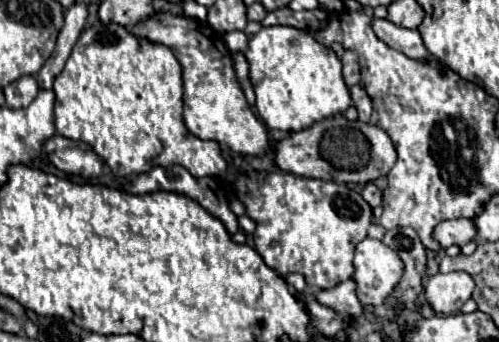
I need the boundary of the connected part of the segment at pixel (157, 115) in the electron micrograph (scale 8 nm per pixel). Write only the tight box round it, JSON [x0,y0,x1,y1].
[53,19,227,177]

